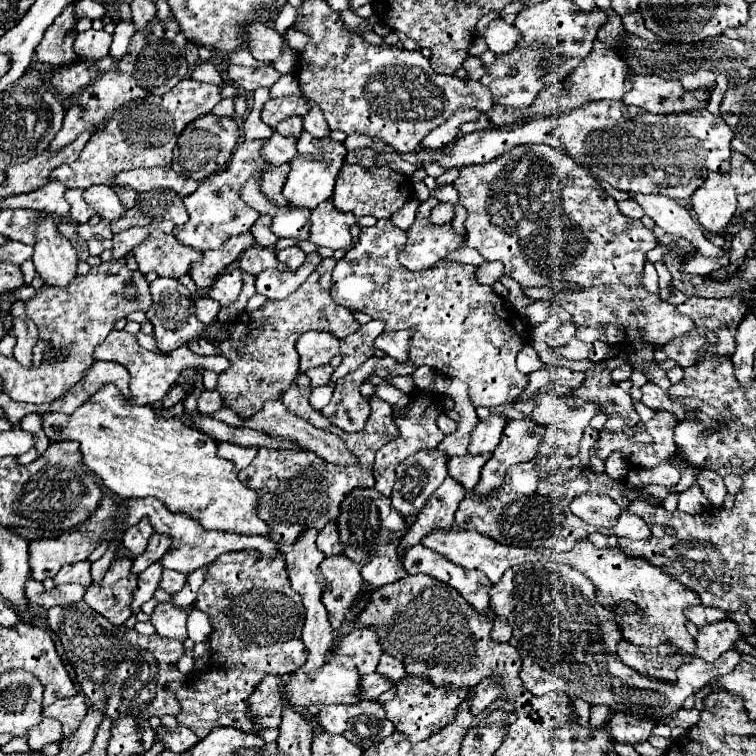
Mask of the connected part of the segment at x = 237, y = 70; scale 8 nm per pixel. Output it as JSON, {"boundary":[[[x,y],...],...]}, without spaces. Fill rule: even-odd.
{"boundary":[[[231,65],[228,69],[228,77],[233,83],[245,91],[255,91],[260,87],[270,88],[278,80],[279,73],[272,66],[248,68],[240,65]],[[263,85],[266,86],[257,86]]]}

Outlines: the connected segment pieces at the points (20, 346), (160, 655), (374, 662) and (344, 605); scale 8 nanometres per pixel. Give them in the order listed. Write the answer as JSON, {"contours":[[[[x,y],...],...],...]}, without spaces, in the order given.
{"contours":[[[[16,301],[12,305],[12,331],[16,337],[16,347],[14,347],[14,359],[22,363],[24,367],[32,365],[32,347],[38,343],[38,331],[32,319],[24,313],[24,303]]],[[[84,601],[48,609],[48,627],[54,631],[58,655],[64,659],[74,685],[88,697],[92,707],[100,707],[106,695],[106,715],[110,719],[116,719],[120,713],[130,713],[140,719],[180,713],[178,699],[174,697],[174,691],[184,679],[176,669],[178,657],[184,655],[180,641],[168,641],[158,633],[140,635],[124,625],[112,625]]],[[[372,627],[354,629],[336,647],[336,653],[341,655],[354,655],[359,661],[357,669],[360,674],[375,672],[382,654],[382,647],[378,643],[376,631]]],[[[334,555],[326,557],[320,569],[326,577],[330,577],[330,581],[326,583],[326,591],[322,595],[322,603],[328,611],[330,625],[336,629],[342,625],[344,615],[352,605],[354,597],[360,593],[364,581],[360,577],[362,563],[356,563],[346,555]]]]}

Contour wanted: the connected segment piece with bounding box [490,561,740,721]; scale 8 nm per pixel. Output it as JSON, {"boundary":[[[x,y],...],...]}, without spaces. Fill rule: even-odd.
{"boundary":[[[532,563],[532,565],[516,565],[510,567],[504,577],[490,589],[490,605],[496,615],[508,619],[510,627],[514,629],[514,639],[518,641],[516,649],[522,657],[522,671],[520,679],[524,687],[532,695],[546,695],[546,693],[564,693],[568,697],[584,699],[590,705],[608,705],[614,713],[632,713],[636,717],[650,717],[664,721],[674,717],[678,709],[682,709],[684,699],[706,687],[708,683],[716,681],[716,677],[724,673],[732,673],[734,665],[740,663],[740,655],[730,649],[720,655],[714,663],[706,663],[700,659],[692,659],[684,663],[676,673],[676,683],[662,683],[650,677],[636,673],[634,669],[626,667],[620,657],[616,655],[616,645],[622,641],[622,631],[616,625],[612,613],[604,609],[596,597],[596,585],[588,581],[576,569],[564,563]]]}

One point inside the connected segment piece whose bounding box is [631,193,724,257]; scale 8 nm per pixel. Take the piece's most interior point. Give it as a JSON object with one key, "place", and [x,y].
{"place":[673,218]}

